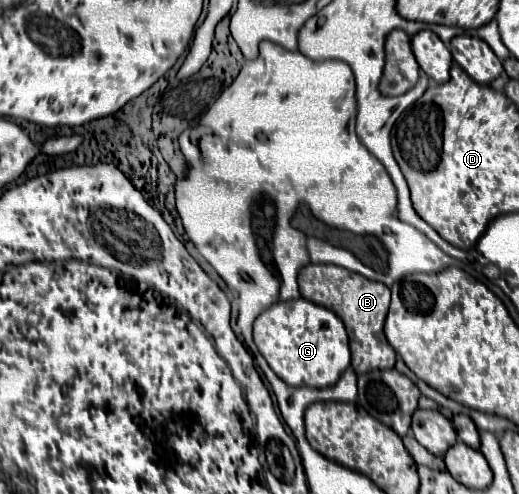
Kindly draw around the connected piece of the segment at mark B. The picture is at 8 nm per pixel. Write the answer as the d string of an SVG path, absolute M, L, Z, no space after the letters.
M308 264L298 274L300 294L302 298L320 304L344 322L348 336L350 336L350 350L352 350L352 368L356 374L372 372L372 370L386 370L394 368L396 352L388 344L384 336L384 320L390 306L390 290L382 282L368 280L362 274L350 272L342 266L334 264Z

